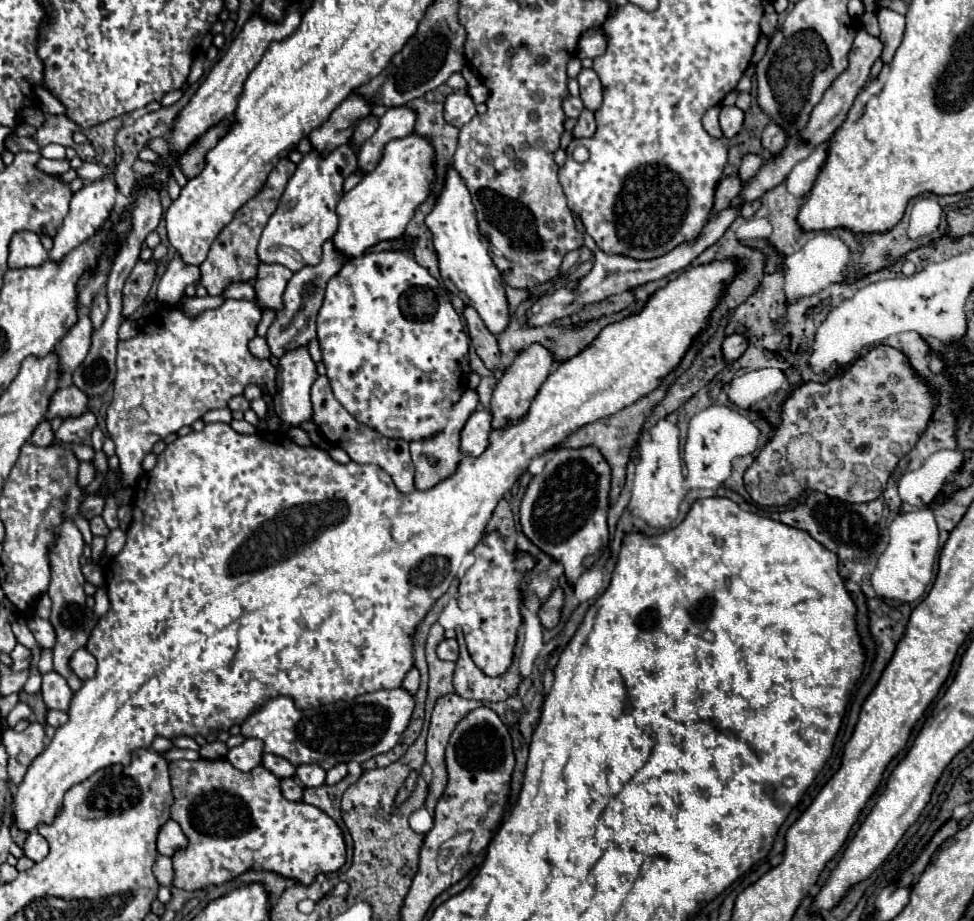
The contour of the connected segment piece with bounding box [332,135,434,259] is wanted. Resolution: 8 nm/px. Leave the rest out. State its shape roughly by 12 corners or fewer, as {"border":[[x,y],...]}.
{"border":[[424,137],[390,141],[336,205],[344,257],[398,239],[434,181]]}

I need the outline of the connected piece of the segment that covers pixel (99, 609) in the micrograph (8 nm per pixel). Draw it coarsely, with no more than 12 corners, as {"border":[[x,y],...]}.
{"border":[[104,587],[96,591],[94,617],[108,611],[108,595]]}

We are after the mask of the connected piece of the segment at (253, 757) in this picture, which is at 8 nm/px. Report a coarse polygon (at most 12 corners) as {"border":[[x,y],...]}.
{"border":[[244,739],[226,759],[240,771],[260,765],[262,741]]}

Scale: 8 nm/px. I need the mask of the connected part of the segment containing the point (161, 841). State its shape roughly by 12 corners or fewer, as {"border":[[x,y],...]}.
{"border":[[166,821],[156,839],[160,855],[172,855],[188,843],[176,821]]}

